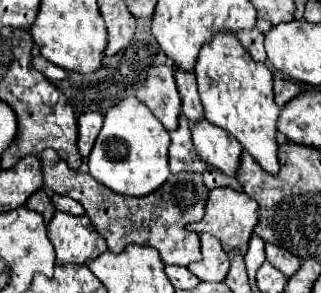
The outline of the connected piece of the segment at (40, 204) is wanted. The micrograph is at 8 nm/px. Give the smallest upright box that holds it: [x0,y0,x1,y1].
[26,191,56,223]

